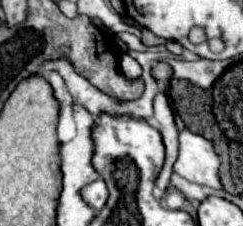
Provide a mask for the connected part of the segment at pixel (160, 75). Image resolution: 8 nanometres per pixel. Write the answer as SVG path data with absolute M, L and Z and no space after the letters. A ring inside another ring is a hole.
M160 62L160 64L156 64L156 66L152 68L152 74L154 74L154 78L156 78L158 82L168 84L168 80L172 78L172 68L170 68L170 64Z

